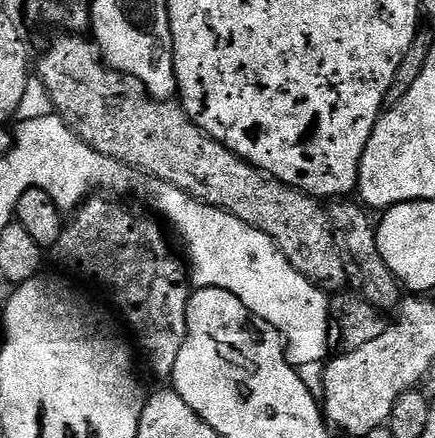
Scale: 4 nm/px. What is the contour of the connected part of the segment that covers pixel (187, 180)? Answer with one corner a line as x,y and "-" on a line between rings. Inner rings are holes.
62,33
57,37
59,39
52,40
50,48
39,59
37,56
36,79
42,82
54,106
51,108
88,146
125,163
135,172
142,174
143,171
150,179
158,179
188,193
197,202
228,212
232,217
252,225
252,229
260,229
260,233
274,240
292,269
299,271
321,291
338,293
347,286
344,261
340,261
340,249
336,249
336,237
332,237
332,225
326,215
326,207
319,200
297,191
295,187
284,185
279,179
273,179
232,153
224,144
195,125
181,102
151,99
144,84
136,81
136,77
107,67
96,54
95,44
89,38
74,33

